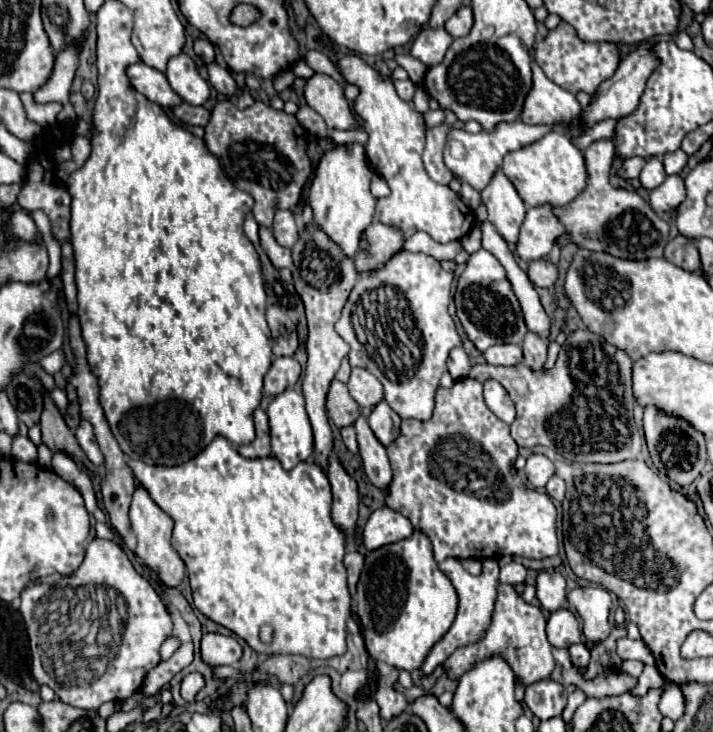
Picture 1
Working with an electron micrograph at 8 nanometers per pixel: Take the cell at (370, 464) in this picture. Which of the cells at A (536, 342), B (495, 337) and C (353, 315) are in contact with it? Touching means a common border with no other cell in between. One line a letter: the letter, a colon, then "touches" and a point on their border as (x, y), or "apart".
A: apart
B: apart
C: apart

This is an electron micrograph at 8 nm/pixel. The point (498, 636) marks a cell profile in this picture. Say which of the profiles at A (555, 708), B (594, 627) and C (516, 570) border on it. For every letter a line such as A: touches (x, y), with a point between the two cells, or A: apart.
A: touches (537, 681)
B: apart
C: touches (506, 583)

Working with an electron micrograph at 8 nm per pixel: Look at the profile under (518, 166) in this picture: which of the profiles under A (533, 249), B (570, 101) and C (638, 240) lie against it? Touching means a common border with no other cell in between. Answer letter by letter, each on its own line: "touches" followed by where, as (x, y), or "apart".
A: touches (541, 205)
B: touches (563, 130)
C: touches (586, 184)

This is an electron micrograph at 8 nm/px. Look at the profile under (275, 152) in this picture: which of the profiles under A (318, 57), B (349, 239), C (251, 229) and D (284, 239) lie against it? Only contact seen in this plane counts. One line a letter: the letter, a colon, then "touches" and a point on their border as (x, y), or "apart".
A: apart
B: touches (309, 179)
C: touches (255, 220)
D: touches (276, 212)

